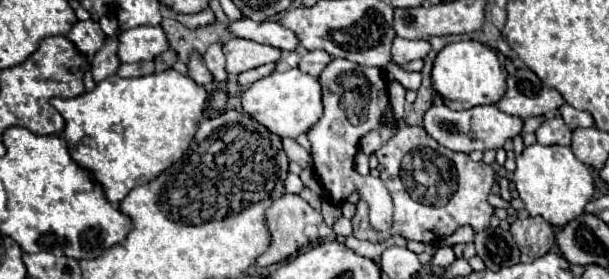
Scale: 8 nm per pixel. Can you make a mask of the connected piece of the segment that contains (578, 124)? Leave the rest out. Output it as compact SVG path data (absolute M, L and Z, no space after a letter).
M563 104L563 106L559 108L559 114L561 114L561 118L563 118L563 122L565 122L565 126L567 126L569 130L575 130L575 128L589 128L589 126L593 126L593 118L591 118L591 114L583 112L583 110L577 110L577 108L569 106L569 104Z

